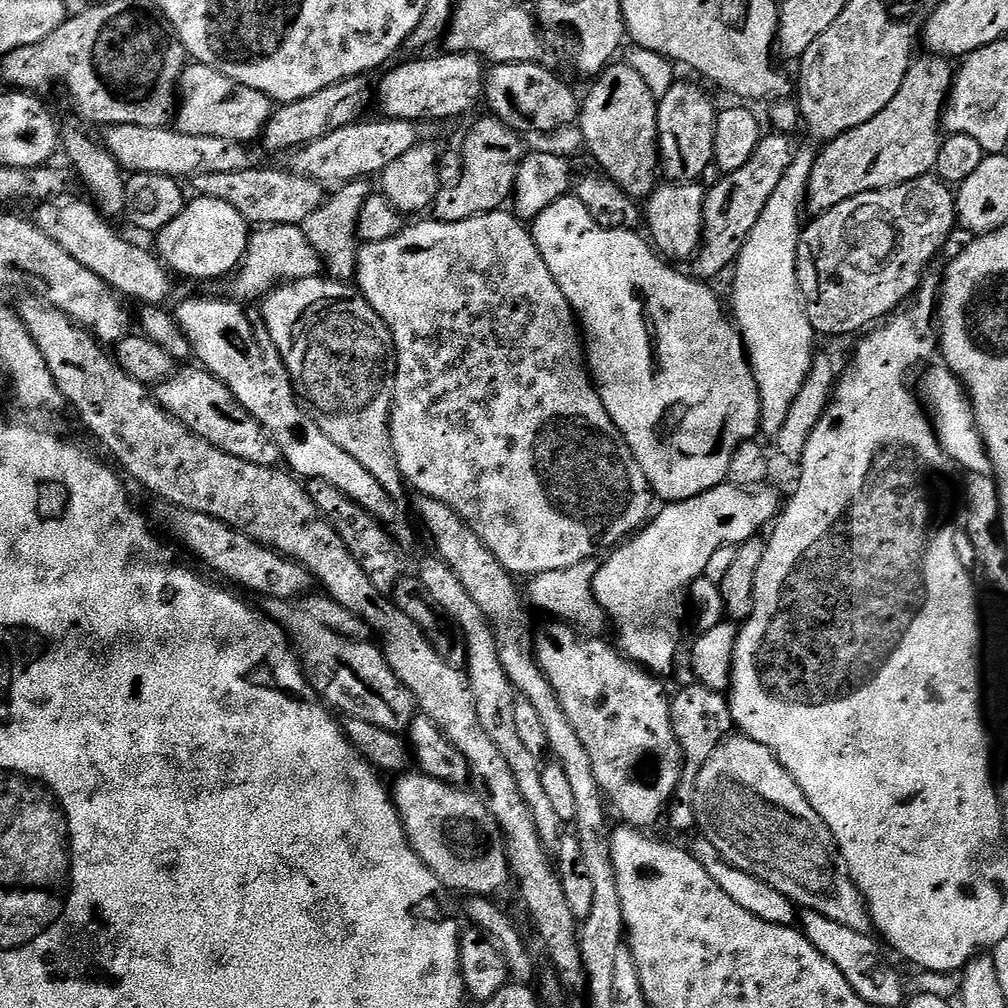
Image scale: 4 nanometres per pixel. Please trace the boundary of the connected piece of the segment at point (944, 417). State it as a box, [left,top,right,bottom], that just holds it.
[923,363,994,476]

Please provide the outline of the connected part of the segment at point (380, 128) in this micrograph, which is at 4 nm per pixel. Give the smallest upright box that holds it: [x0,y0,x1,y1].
[287,119,422,186]

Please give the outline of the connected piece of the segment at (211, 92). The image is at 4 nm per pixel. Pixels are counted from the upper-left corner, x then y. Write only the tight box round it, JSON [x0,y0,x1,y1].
[174,63,274,142]

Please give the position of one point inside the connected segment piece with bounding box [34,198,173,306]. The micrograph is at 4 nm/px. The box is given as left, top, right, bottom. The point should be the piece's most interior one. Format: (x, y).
(79, 227)

